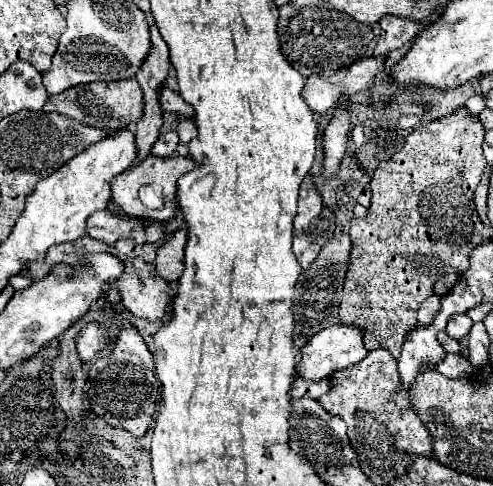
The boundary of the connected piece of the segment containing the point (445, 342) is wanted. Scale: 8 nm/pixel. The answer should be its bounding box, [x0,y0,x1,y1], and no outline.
[438,332,462,354]

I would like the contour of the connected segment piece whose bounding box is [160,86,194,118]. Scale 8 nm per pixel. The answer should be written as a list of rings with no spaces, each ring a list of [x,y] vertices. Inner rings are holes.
[[[164,86],[164,90],[160,90],[160,100],[162,100],[162,110],[164,112],[178,112],[184,114],[188,118],[194,116],[194,108],[190,108],[182,96],[178,92],[172,92],[168,86]]]

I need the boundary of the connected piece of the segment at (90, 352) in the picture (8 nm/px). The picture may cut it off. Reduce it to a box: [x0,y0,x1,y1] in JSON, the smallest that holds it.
[76,322,110,362]

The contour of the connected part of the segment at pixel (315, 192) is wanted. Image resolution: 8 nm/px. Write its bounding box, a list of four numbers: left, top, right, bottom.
[294,174,324,234]

